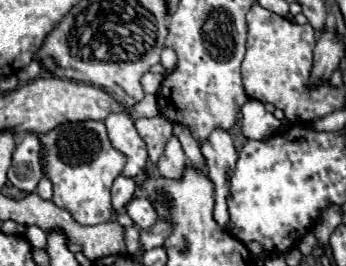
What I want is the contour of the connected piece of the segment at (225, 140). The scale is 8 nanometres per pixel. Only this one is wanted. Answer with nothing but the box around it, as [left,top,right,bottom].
[202,129,238,229]

